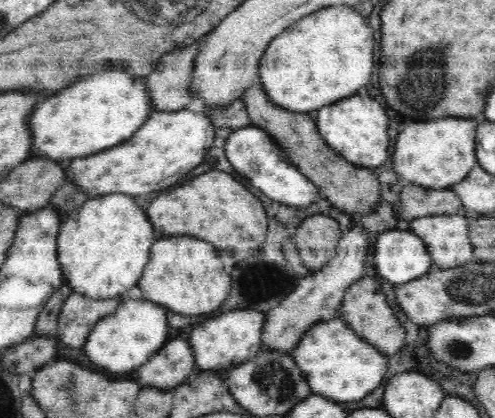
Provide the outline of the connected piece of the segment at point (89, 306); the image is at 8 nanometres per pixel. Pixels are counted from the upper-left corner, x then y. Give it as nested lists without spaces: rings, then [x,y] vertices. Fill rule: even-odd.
[[[73,292],[63,303],[57,323],[57,337],[66,346],[83,348],[94,325],[117,309],[119,298],[93,299]]]

